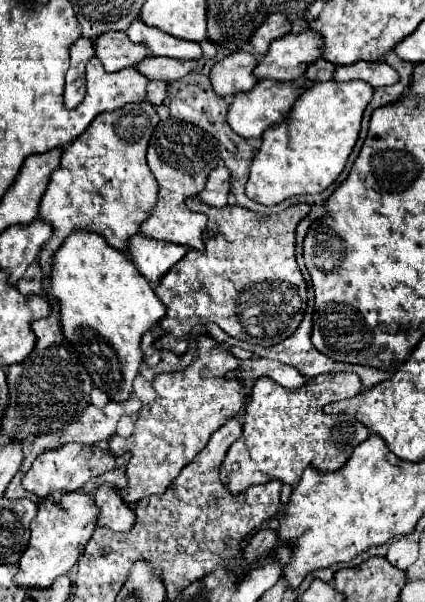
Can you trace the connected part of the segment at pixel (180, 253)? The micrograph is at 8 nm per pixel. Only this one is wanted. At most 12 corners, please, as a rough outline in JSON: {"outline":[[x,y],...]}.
{"outline":[[130,237],[128,253],[152,285],[188,247]]}

